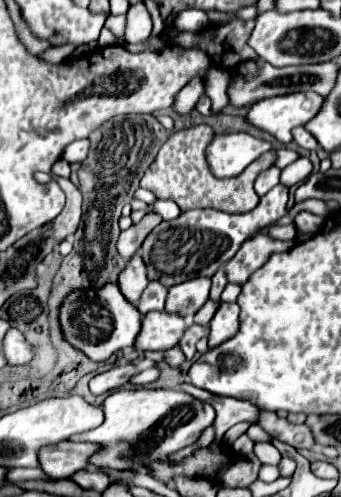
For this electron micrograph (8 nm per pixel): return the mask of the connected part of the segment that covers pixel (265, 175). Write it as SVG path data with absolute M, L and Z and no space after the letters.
M270 167L270 169L262 171L262 173L256 177L256 181L254 181L254 191L256 191L258 195L266 195L266 193L270 191L270 187L274 187L274 185L280 183L278 177L280 177L280 169L278 169L278 167Z

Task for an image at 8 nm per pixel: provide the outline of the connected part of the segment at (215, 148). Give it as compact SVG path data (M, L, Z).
M216 133L206 147L206 161L212 175L216 175L218 179L226 179L240 175L252 161L256 161L262 153L270 149L270 143L248 133Z

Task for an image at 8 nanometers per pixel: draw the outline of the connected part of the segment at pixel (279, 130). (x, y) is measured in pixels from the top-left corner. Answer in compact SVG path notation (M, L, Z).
M312 91L260 99L248 109L246 121L286 145L292 141L290 131L296 125L304 125L308 119L312 119L312 115L320 111L320 103L322 97Z

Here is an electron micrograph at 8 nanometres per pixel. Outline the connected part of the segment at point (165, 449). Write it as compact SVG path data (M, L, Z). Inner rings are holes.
M118 389L104 401L106 419L100 427L76 435L76 441L98 443L102 449L92 455L90 463L110 469L144 469L156 459L198 441L202 431L214 423L212 405L192 399L180 389Z

